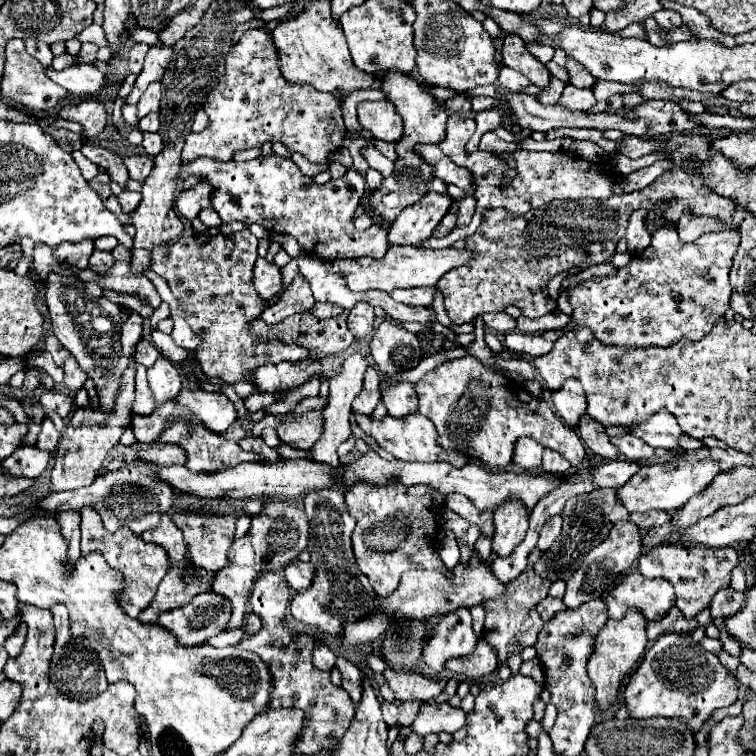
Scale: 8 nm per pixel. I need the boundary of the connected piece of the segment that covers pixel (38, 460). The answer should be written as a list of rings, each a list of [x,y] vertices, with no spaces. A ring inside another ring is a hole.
[[[20,446],[16,450],[16,454],[10,454],[2,462],[2,470],[10,478],[14,478],[14,476],[38,478],[44,472],[44,468],[48,466],[48,460],[50,460],[50,452],[36,450],[34,446]]]

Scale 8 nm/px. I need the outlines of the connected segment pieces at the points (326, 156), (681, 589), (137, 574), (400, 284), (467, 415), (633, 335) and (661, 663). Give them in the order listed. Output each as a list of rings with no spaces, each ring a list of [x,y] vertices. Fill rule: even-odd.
[[[246,30],[238,44],[226,56],[226,72],[220,78],[218,86],[208,94],[204,112],[210,118],[210,124],[204,132],[190,132],[182,150],[182,162],[190,164],[196,158],[212,160],[232,160],[236,150],[260,148],[266,142],[282,142],[290,152],[302,154],[314,164],[330,164],[330,154],[340,150],[346,130],[341,104],[332,94],[318,92],[308,84],[290,84],[280,72],[280,52],[274,46],[274,40],[262,30]]]
[[[660,544],[644,552],[638,560],[638,570],[648,578],[666,578],[676,590],[676,606],[684,618],[694,618],[700,610],[708,608],[712,596],[720,588],[730,586],[730,572],[738,566],[734,548],[708,548],[694,544]]]
[[[85,506],[81,513],[81,555],[87,556],[93,552],[102,552],[104,560],[110,564],[110,568],[118,570],[124,574],[124,590],[120,592],[120,606],[124,612],[132,618],[138,618],[140,610],[152,602],[160,580],[168,572],[168,554],[162,546],[148,544],[140,536],[132,533],[128,528],[119,528],[114,533],[108,532],[102,523],[100,515],[91,507]]]
[[[392,246],[384,258],[356,258],[352,262],[334,262],[330,266],[332,272],[346,274],[348,288],[352,292],[364,292],[364,290],[384,290],[392,292],[396,288],[416,288],[416,286],[436,286],[436,282],[450,270],[460,268],[468,264],[474,258],[472,250],[458,250],[458,248],[412,248],[412,246]]]
[[[474,356],[444,362],[416,382],[416,394],[420,398],[418,412],[434,422],[440,446],[470,450],[474,458],[488,466],[504,468],[512,460],[514,442],[520,436],[532,436],[542,446],[558,450],[572,466],[580,466],[586,456],[580,436],[558,418],[549,400],[520,400],[520,392],[514,386],[502,386],[502,382],[506,382],[502,374],[488,370]]]
[[[664,226],[656,234],[652,234],[650,246],[634,254],[632,260],[620,268],[614,276],[604,278],[590,278],[576,286],[568,288],[568,302],[574,308],[572,318],[578,326],[586,326],[594,330],[594,336],[606,344],[620,344],[620,346],[672,346],[678,340],[698,342],[702,340],[724,314],[730,310],[730,296],[732,286],[728,280],[732,268],[732,256],[738,248],[740,234],[736,230],[724,232],[708,232],[702,234],[694,242],[682,242],[674,226]]]
[[[664,634],[646,650],[638,670],[628,678],[622,696],[632,718],[680,718],[692,732],[698,732],[712,710],[736,702],[738,686],[718,656],[704,650],[690,634]]]

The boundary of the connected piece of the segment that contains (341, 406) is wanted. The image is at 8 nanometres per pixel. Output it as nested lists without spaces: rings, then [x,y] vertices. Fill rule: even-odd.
[[[354,352],[352,356],[348,356],[342,364],[342,370],[332,376],[328,380],[330,384],[330,396],[328,396],[328,406],[322,410],[322,416],[324,416],[324,428],[322,428],[322,434],[316,442],[316,446],[312,446],[312,460],[316,462],[324,462],[324,464],[330,464],[334,470],[340,470],[342,472],[342,464],[338,460],[338,454],[336,454],[336,448],[348,440],[350,436],[350,422],[348,422],[348,416],[352,412],[352,400],[356,398],[356,394],[362,390],[362,380],[364,380],[364,372],[368,368],[368,360],[362,352]]]

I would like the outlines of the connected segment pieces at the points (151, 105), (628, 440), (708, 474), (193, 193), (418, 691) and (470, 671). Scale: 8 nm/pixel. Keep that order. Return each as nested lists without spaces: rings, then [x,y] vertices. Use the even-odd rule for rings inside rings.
[[[152,82],[138,102],[138,116],[144,118],[150,112],[160,112],[160,98],[162,98],[162,86],[160,82]]]
[[[626,434],[622,438],[616,438],[616,446],[620,450],[620,456],[626,460],[644,460],[644,458],[652,458],[654,456],[654,448],[648,446],[644,440],[640,440],[638,436]]]
[[[678,458],[676,466],[674,464],[642,466],[624,486],[618,488],[618,498],[624,502],[628,512],[664,510],[670,516],[674,516],[692,496],[698,496],[706,488],[710,488],[718,474],[720,474],[720,462],[714,462],[714,460],[688,462],[684,458]]]
[[[198,182],[194,188],[188,188],[186,192],[180,194],[176,208],[186,220],[194,220],[194,218],[198,218],[200,210],[212,206],[210,198],[212,198],[212,184],[210,182]]]
[[[384,670],[386,684],[392,688],[398,700],[422,700],[430,702],[446,688],[446,678],[428,678],[418,672],[404,672],[404,670]]]
[[[480,638],[478,644],[476,644],[476,648],[472,650],[472,654],[450,658],[450,660],[446,660],[444,666],[448,670],[452,670],[454,674],[464,674],[470,680],[478,680],[482,676],[492,674],[494,668],[496,668],[496,664],[498,664],[496,650],[484,638]]]

